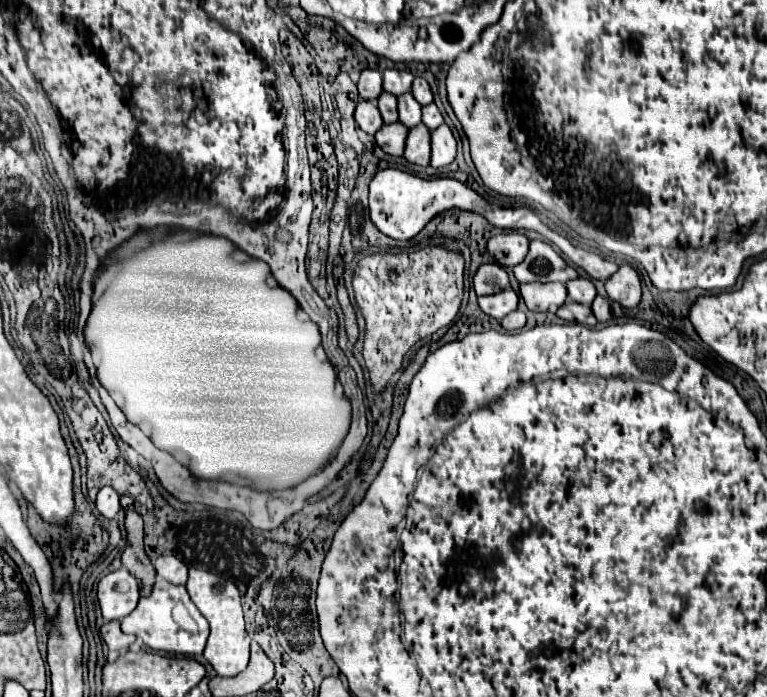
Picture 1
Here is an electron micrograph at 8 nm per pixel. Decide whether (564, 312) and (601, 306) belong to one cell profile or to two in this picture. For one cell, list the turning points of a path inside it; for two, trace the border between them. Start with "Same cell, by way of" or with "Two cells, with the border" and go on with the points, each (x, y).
Two cells, with the border (591, 307), (593, 314), (595, 315), (595, 318), (597, 318), (598, 320), (599, 326)

